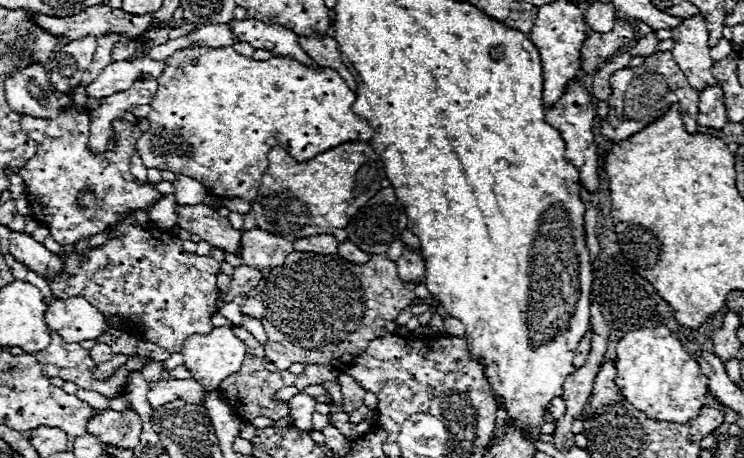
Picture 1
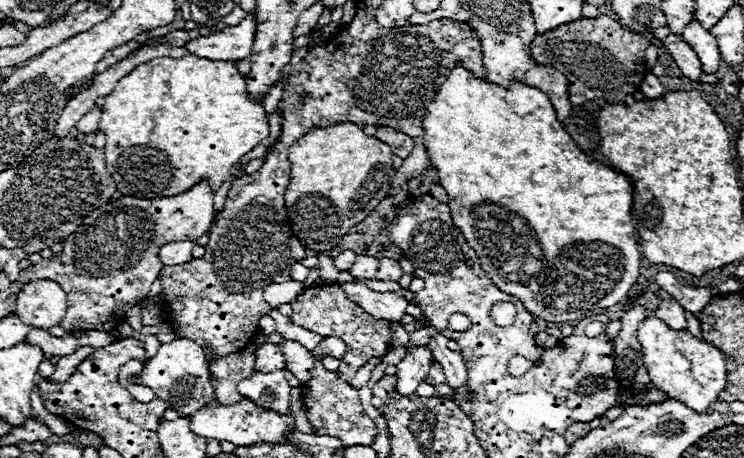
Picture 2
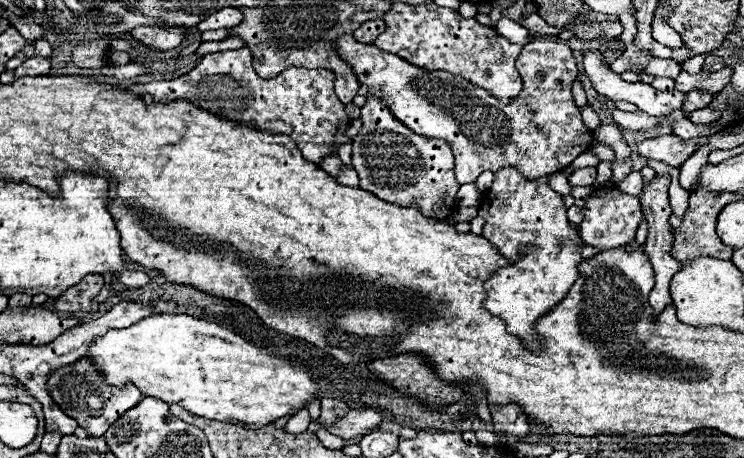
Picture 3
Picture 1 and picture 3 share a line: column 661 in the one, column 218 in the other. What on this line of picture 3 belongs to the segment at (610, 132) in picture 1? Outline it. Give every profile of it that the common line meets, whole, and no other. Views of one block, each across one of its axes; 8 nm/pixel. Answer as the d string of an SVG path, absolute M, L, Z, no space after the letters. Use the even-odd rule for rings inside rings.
M238 48L206 54L194 70L180 78L130 84L124 90L136 96L150 94L156 104L186 100L220 118L232 122L240 120L268 134L286 134L300 146L306 160L320 164L324 158L338 154L342 144L352 142L352 138L346 136L352 118L336 98L334 82L336 76L330 70L308 70L300 66L290 66L276 78L264 80L252 68L252 52L248 48Z

